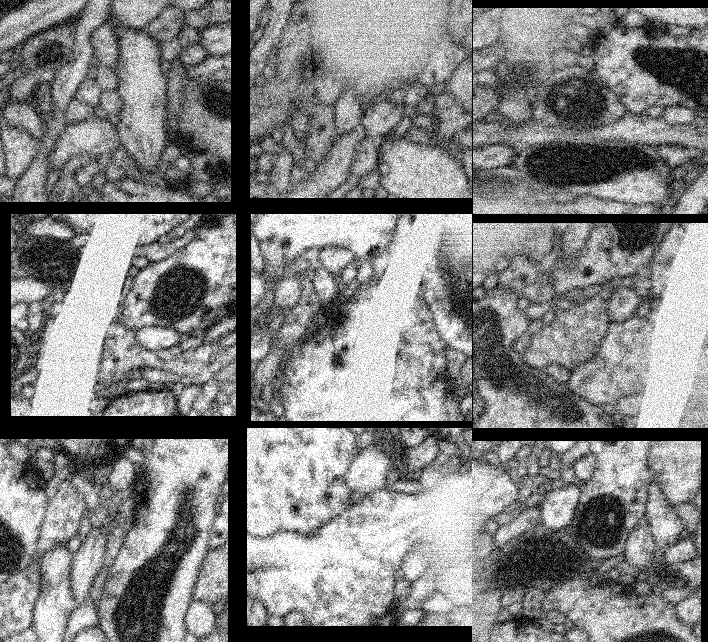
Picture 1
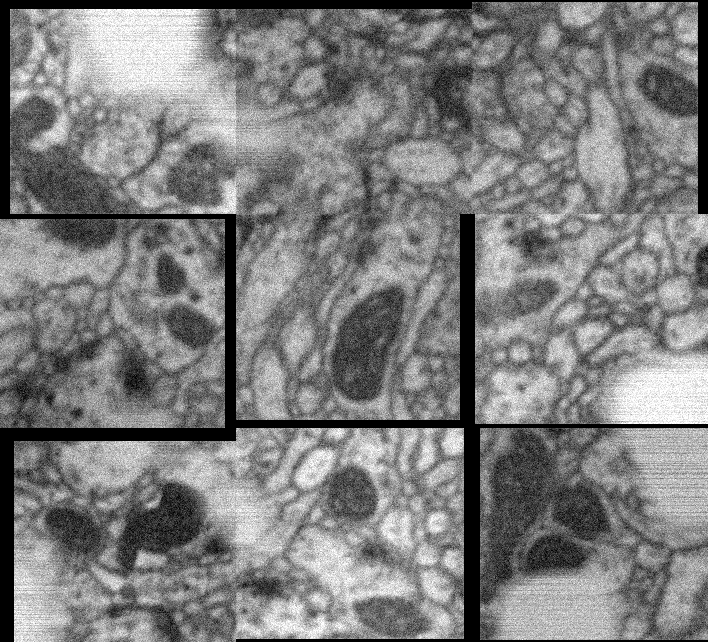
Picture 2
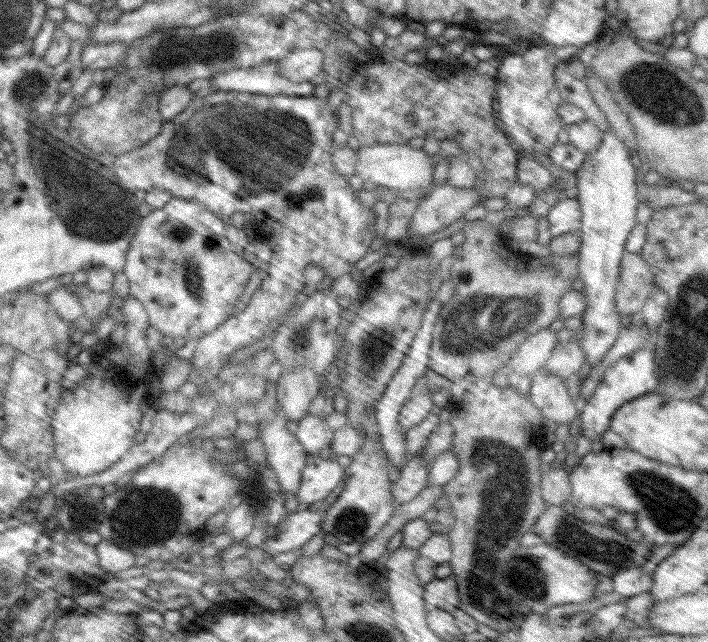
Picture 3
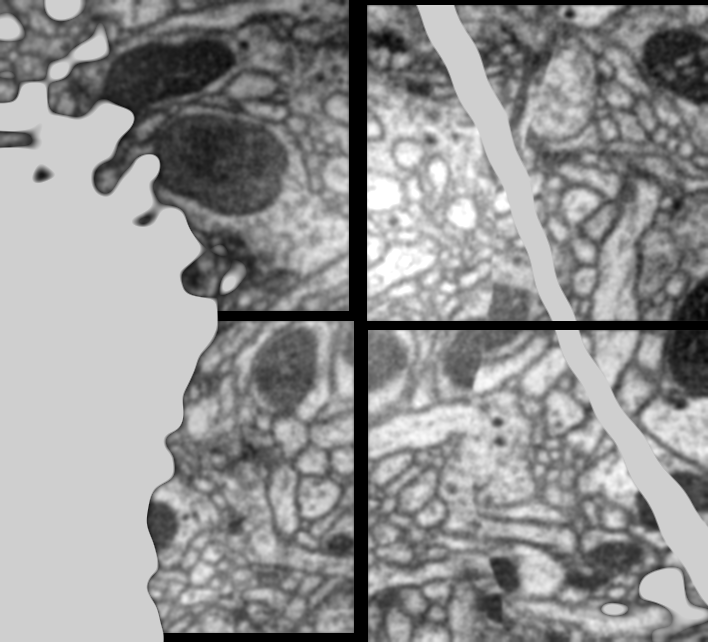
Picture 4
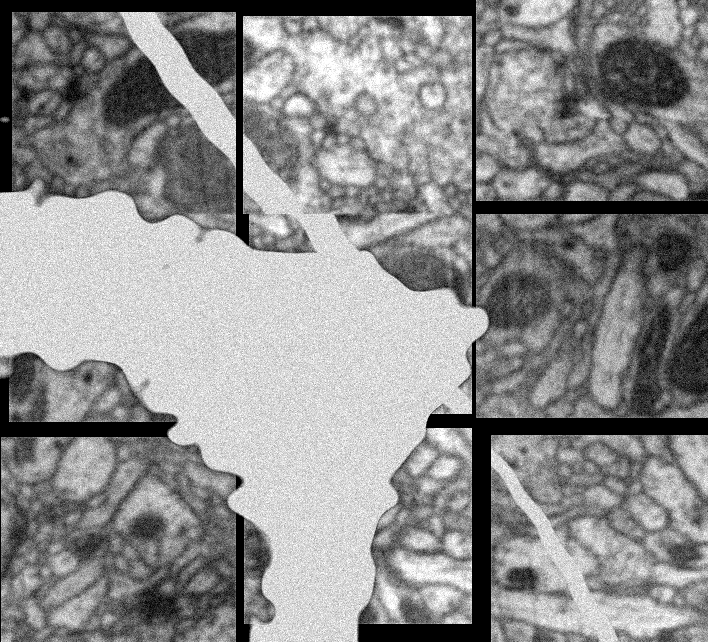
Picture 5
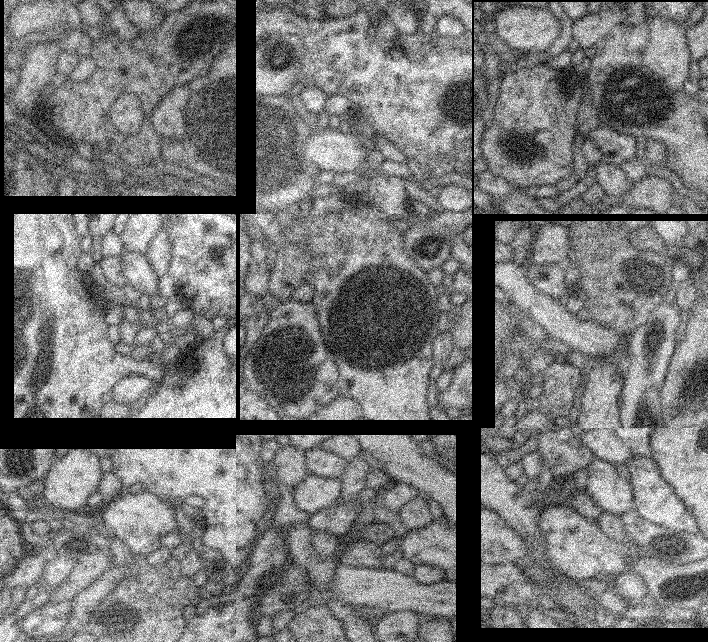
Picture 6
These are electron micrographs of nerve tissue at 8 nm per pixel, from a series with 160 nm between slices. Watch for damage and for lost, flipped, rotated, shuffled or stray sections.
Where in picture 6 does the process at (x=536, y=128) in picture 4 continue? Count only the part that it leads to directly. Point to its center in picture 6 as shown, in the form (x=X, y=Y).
(x=530, y=142)

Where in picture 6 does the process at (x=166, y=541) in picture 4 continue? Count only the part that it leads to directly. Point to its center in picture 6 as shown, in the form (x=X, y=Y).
(x=140, y=520)

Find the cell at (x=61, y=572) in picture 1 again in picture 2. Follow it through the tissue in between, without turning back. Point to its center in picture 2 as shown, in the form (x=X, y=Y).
(x=269, y=377)

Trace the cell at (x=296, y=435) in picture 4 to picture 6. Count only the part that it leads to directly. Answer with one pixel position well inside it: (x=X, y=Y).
(x=289, y=463)

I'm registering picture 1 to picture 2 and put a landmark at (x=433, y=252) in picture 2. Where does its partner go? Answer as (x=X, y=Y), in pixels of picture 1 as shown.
(x=210, y=505)

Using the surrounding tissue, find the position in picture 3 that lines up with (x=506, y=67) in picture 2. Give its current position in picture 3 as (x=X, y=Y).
(x=508, y=79)

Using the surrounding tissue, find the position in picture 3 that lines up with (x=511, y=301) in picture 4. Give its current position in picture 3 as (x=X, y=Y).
(x=507, y=310)

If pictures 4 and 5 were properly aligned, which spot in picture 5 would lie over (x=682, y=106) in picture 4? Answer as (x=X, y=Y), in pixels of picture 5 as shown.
(x=647, y=109)

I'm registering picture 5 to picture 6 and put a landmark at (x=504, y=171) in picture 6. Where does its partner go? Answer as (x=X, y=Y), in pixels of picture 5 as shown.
(x=539, y=141)

